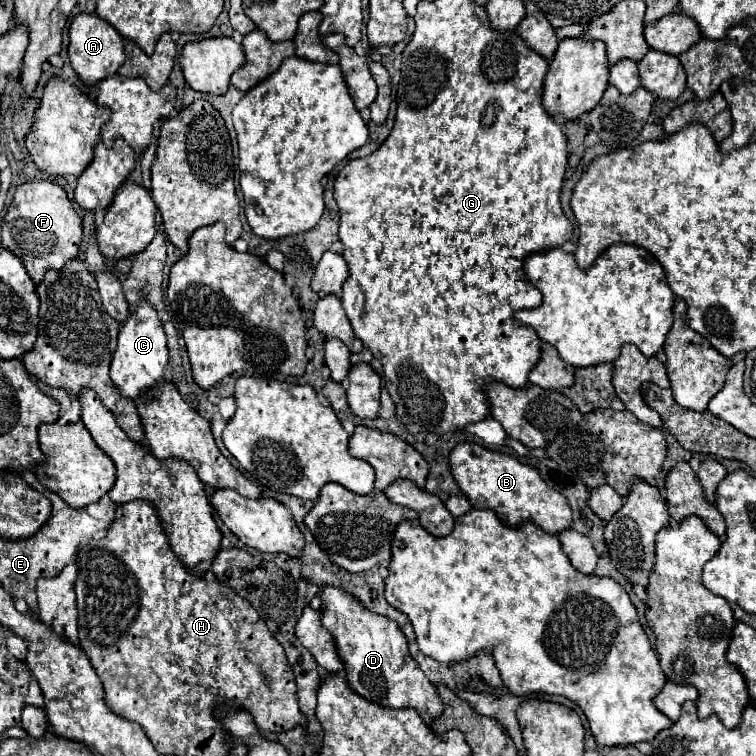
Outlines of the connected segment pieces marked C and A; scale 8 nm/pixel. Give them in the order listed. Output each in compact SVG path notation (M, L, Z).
M139 300L137 306L131 306L127 320L119 326L117 350L111 360L111 380L119 388L119 392L131 400L139 396L145 388L163 380L163 370L167 366L167 342L157 310L147 304L147 300Z
M81 12L73 18L71 26L69 26L69 60L71 66L75 68L75 72L81 76L81 80L85 84L97 84L103 78L111 76L117 72L117 68L123 64L125 54L123 54L123 38L121 34L103 18L99 18L95 12L87 14Z

